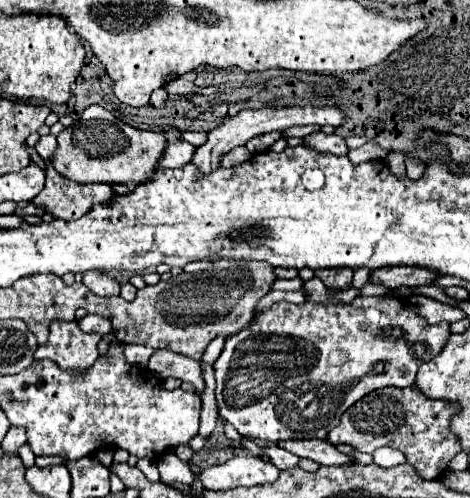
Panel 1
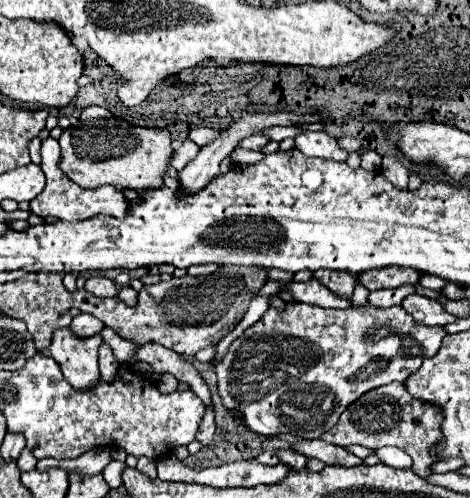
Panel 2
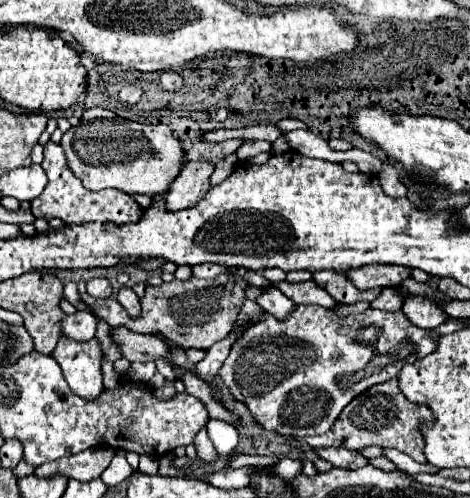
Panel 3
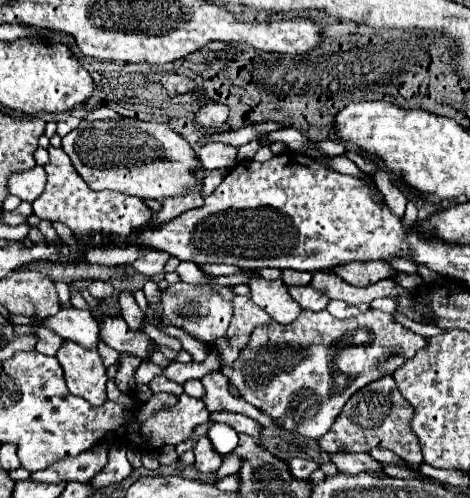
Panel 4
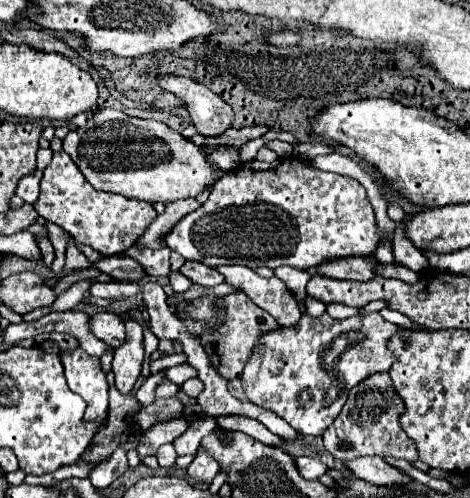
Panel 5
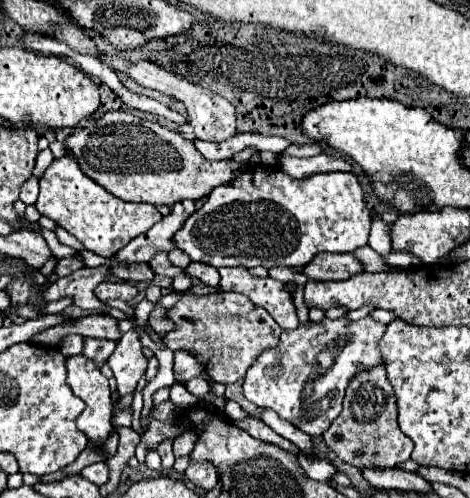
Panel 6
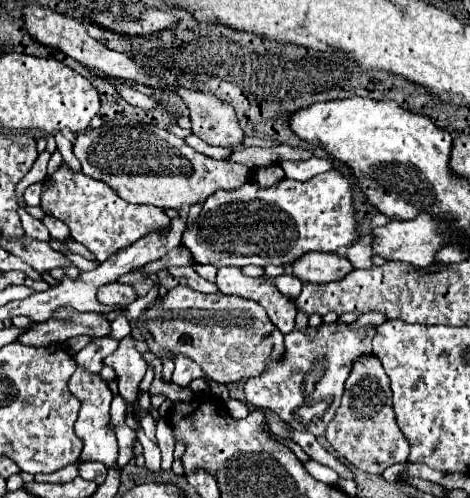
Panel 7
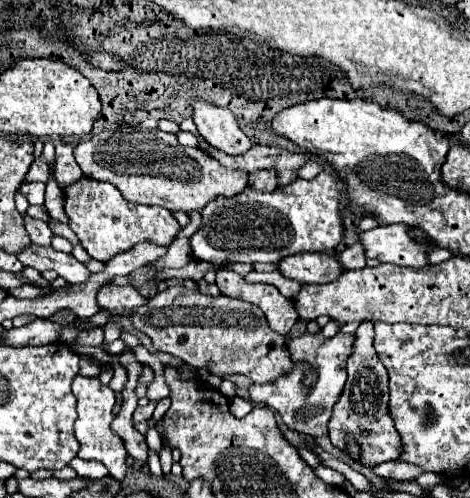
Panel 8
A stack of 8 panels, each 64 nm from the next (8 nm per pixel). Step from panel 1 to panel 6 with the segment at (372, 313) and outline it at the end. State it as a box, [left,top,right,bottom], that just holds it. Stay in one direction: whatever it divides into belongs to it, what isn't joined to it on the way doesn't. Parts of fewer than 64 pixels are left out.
[244,316,386,436]

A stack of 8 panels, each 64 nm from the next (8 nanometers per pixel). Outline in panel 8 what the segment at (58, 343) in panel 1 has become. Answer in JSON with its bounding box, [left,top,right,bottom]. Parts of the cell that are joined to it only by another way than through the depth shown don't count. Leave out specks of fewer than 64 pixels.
[72,376,126,480]

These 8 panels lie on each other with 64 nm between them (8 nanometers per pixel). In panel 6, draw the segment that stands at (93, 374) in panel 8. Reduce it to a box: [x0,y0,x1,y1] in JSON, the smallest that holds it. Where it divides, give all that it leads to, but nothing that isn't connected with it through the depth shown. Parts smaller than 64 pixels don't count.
[82,338,116,368]

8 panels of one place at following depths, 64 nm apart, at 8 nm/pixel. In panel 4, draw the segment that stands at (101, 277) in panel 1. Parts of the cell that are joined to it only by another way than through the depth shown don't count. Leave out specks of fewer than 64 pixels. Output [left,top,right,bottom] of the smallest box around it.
[88,280,114,300]

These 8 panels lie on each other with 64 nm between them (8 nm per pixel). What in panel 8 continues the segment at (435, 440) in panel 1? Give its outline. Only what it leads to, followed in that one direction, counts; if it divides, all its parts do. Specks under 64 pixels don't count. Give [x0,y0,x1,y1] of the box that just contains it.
[328,324,400,466]

